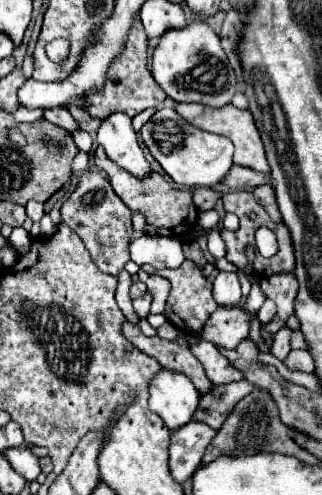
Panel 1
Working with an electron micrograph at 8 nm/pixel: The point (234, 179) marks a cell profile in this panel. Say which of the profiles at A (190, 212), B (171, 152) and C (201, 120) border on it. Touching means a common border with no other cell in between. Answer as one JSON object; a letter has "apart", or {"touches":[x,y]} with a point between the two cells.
{"A":"apart","B":{"touches":[225,173]},"C":{"touches":[252,169]}}

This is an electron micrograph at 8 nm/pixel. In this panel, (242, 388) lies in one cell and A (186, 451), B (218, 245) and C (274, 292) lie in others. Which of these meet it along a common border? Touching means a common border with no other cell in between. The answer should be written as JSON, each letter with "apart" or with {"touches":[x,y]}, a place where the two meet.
{"A":{"touches":[206,423]},"B":"apart","C":"apart"}

